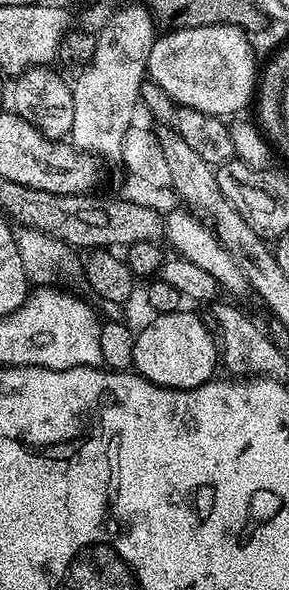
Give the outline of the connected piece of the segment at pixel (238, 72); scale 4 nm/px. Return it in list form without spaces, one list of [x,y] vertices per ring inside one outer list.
[[[210,24],[167,30],[149,50],[147,76],[180,108],[201,110],[220,118],[234,117],[252,103],[257,87],[257,64],[248,33],[233,24]]]

